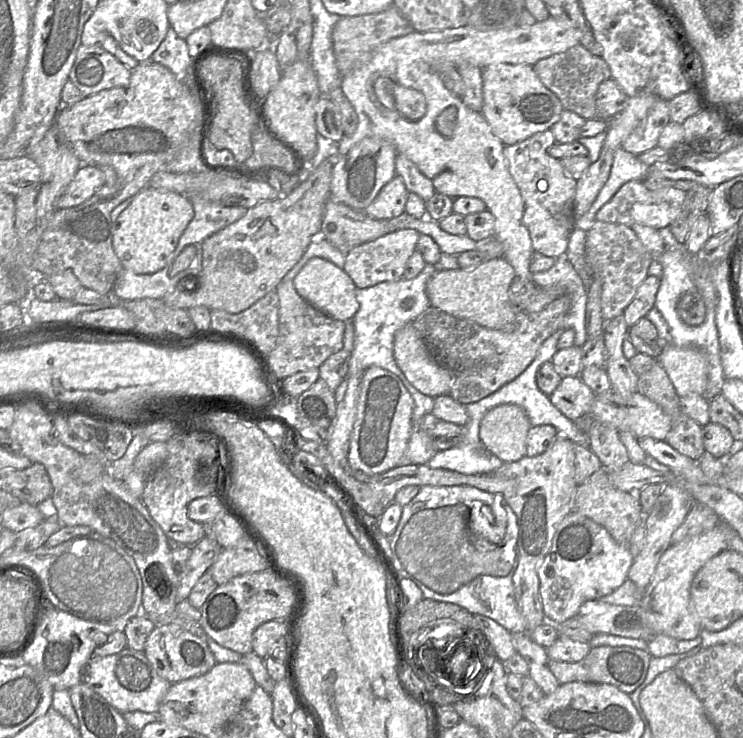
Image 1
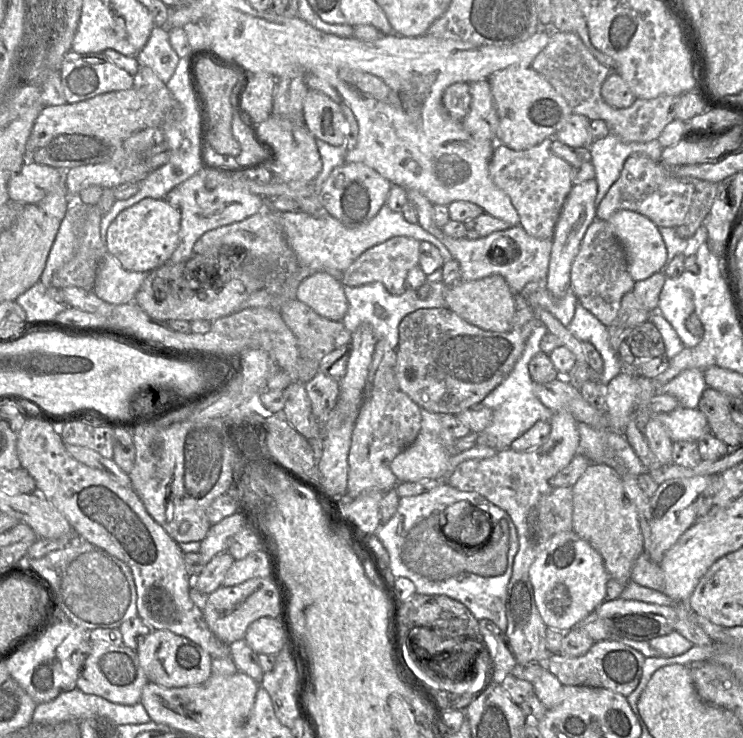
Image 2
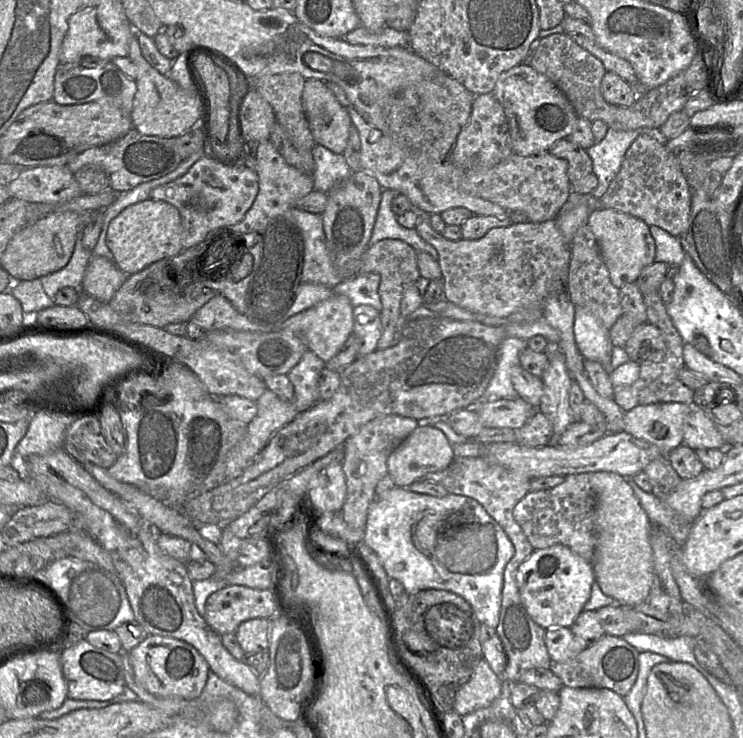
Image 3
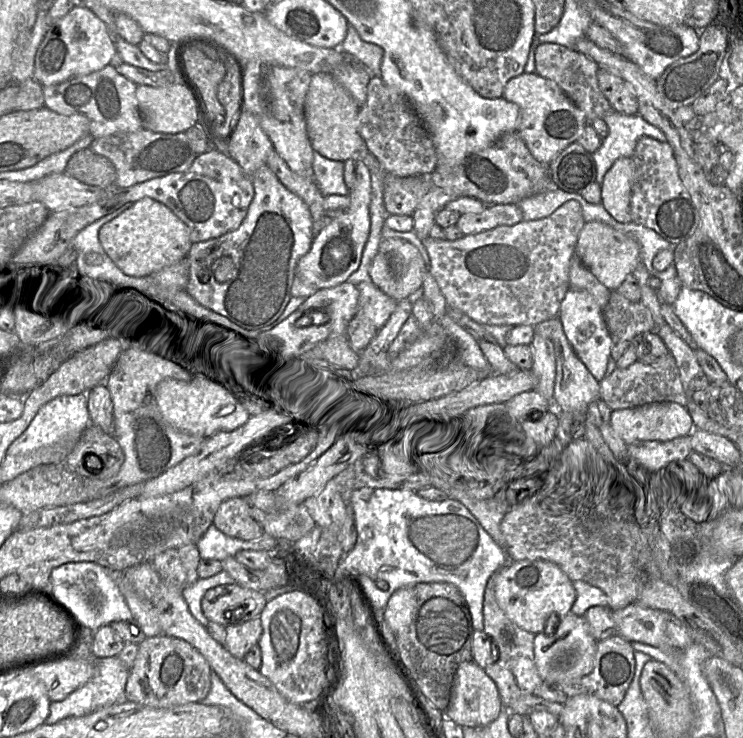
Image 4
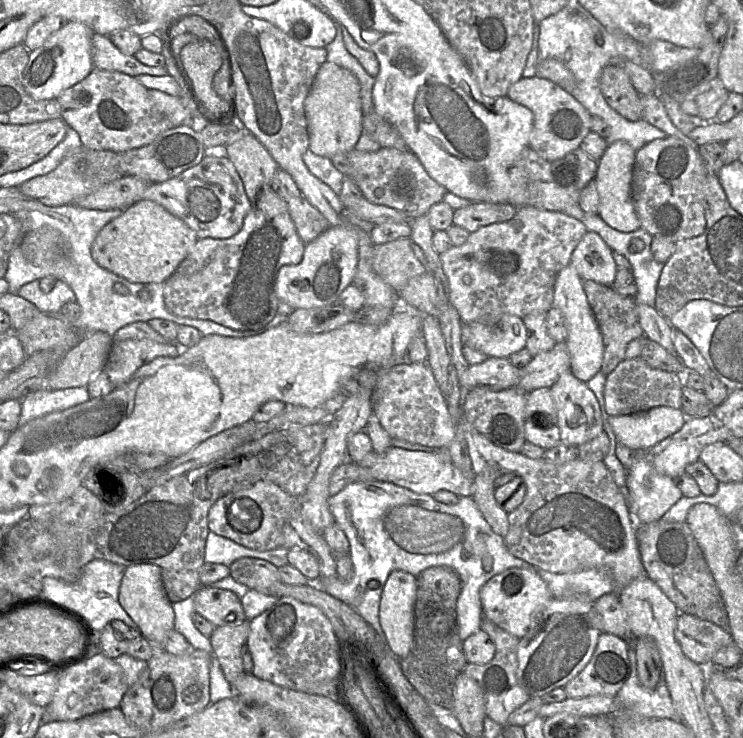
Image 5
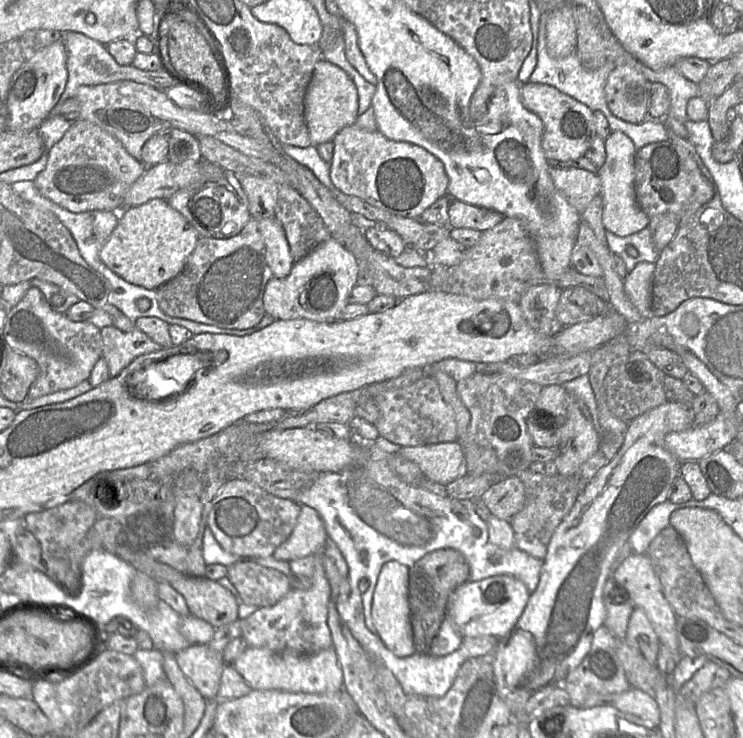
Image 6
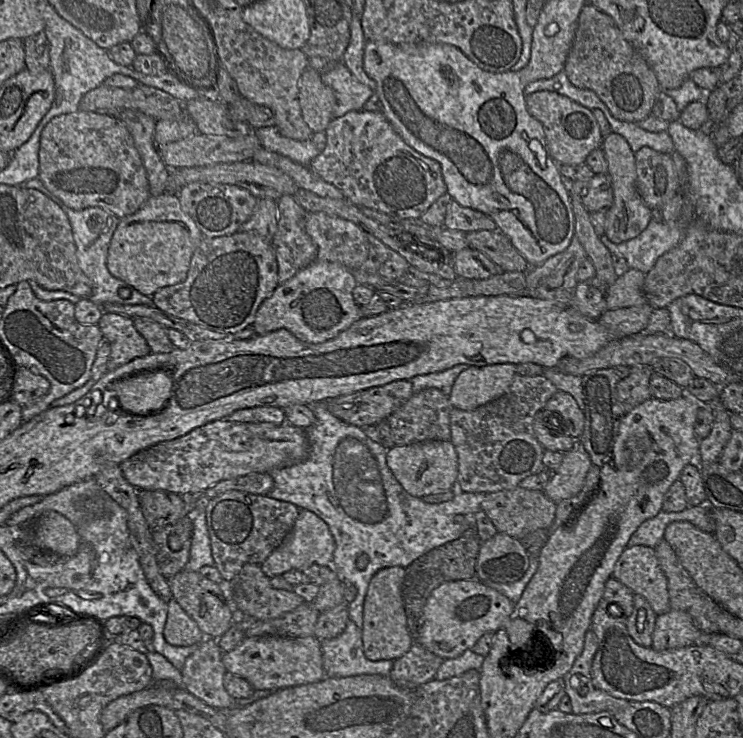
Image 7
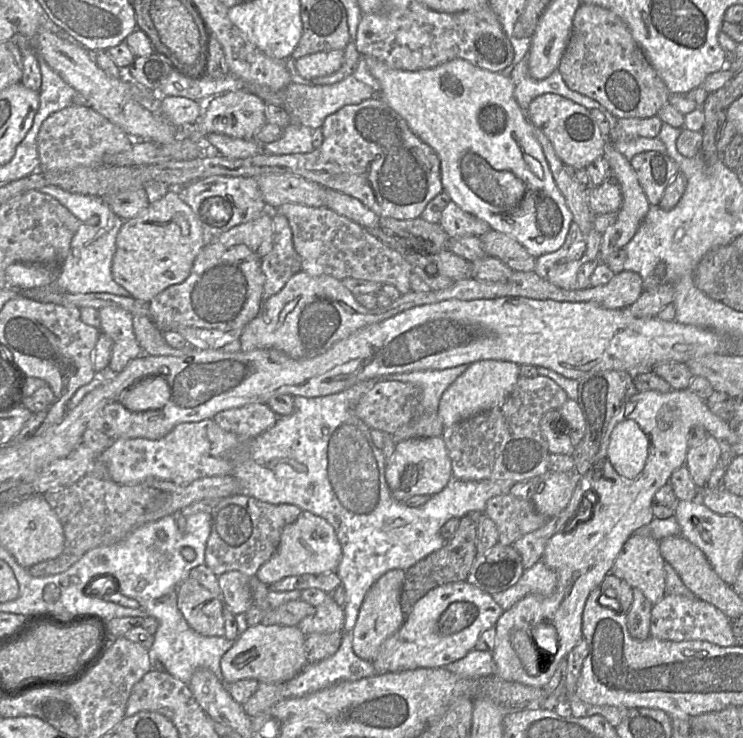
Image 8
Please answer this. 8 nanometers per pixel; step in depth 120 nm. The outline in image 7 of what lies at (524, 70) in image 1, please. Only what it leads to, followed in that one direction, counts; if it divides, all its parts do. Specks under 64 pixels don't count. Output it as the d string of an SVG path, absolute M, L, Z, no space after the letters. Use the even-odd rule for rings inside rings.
M540 90L525 96L530 115L543 126L550 155L559 165L579 165L587 156L601 147L603 136L590 109L556 91Z

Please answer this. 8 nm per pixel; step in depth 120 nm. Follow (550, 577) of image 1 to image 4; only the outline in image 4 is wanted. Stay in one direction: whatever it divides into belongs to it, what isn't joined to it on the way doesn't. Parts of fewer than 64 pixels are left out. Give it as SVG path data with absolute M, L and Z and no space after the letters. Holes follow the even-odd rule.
M529 558L520 561L508 561L505 567L495 572L494 595L499 607L507 617L527 632L537 634L543 632L547 618L556 615L559 621L571 612L576 592L571 579L554 562L544 558Z

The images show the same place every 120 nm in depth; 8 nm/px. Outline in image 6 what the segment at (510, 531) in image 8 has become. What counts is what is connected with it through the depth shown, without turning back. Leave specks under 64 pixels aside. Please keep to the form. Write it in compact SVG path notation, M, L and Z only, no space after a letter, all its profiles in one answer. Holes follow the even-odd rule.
M517 476L505 477L501 482L491 486L480 500L491 515L510 521L525 505L525 486Z

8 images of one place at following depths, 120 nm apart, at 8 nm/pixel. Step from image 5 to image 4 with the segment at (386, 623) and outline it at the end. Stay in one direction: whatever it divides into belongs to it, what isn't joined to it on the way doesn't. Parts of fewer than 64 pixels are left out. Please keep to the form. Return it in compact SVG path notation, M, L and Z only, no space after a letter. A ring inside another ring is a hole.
M413 587L397 589L389 598L384 620L388 627L397 634L408 626L413 618L415 609L415 595Z

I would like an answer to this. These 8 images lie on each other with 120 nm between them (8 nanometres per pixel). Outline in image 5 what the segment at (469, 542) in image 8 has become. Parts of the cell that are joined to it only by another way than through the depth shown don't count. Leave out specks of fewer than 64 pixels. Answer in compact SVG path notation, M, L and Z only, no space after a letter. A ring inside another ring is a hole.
M430 567L416 576L413 645L409 654L399 659L404 675L428 704L450 707L456 679L468 663L456 620L460 591L460 577L451 568Z

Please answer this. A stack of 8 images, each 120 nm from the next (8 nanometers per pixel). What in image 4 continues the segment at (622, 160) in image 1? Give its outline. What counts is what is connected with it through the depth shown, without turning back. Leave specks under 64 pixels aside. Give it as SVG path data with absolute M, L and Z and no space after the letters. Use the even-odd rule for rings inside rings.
M614 111L606 114L602 120L608 127L608 134L602 139L600 147L592 153L596 166L595 182L600 186L605 174L617 159L633 156L637 141L641 137L667 141L659 128L648 123L638 113L629 116Z

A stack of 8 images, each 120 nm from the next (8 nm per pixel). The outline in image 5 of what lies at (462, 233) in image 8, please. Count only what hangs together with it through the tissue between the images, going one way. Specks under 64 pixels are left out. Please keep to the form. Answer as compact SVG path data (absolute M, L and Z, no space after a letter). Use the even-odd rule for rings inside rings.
M472 202L454 210L453 224L473 233L484 226L511 220L517 209L510 203Z

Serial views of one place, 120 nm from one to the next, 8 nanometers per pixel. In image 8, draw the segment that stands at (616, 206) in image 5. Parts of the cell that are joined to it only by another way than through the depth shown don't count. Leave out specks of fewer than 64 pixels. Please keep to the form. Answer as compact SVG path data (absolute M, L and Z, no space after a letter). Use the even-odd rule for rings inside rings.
M606 139L605 152L603 155L609 165L610 172L617 178L623 197L623 203L617 212L616 222L608 227L602 234L601 245L599 250L599 261L605 262L610 255L622 249L635 236L643 220L647 216L650 208L650 203L637 179L637 175L628 160L621 154L613 145L612 142Z

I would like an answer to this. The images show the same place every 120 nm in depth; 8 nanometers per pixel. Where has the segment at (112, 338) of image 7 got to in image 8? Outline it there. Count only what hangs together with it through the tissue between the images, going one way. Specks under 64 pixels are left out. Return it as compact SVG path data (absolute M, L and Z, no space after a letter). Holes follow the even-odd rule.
M103 307L100 314L100 331L113 341L108 369L111 373L121 372L127 364L143 350L133 331L133 315L118 307Z

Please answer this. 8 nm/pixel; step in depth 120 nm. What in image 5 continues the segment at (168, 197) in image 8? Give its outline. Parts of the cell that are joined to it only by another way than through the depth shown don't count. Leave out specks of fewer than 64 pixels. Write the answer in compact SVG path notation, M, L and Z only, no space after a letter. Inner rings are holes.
M141 199L99 231L91 252L101 267L132 283L164 283L197 240L194 231L183 220L159 203Z

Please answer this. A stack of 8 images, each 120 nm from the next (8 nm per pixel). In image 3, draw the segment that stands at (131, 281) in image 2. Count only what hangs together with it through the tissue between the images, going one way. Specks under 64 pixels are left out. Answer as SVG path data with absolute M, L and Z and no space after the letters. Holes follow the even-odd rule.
M92 255L80 290L91 297L109 302L126 280L125 275L111 258Z

